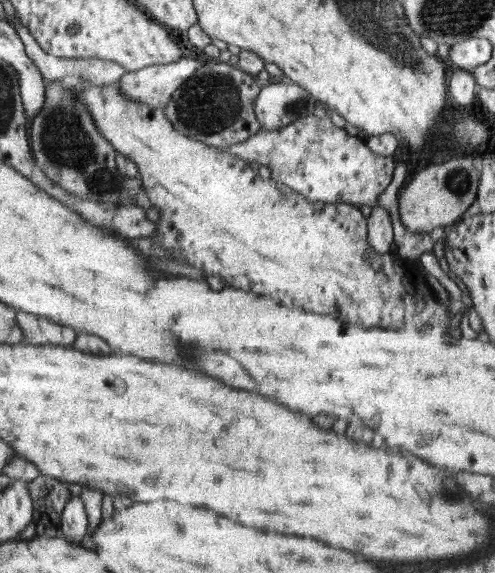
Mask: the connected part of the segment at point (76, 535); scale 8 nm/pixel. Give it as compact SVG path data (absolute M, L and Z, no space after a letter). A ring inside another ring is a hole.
M71 496L57 524L57 534L67 542L75 542L77 545L82 538L85 538L88 524L88 516L81 496Z

